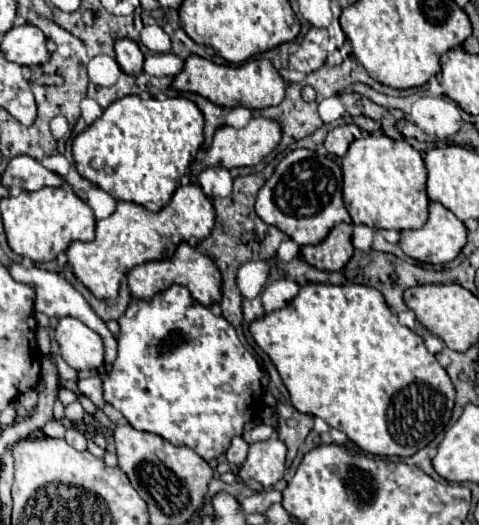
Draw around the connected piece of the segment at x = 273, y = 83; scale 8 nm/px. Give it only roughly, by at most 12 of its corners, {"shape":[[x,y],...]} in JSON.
{"shape":[[267,59],[185,61],[173,89],[219,107],[265,109],[287,83]]}

